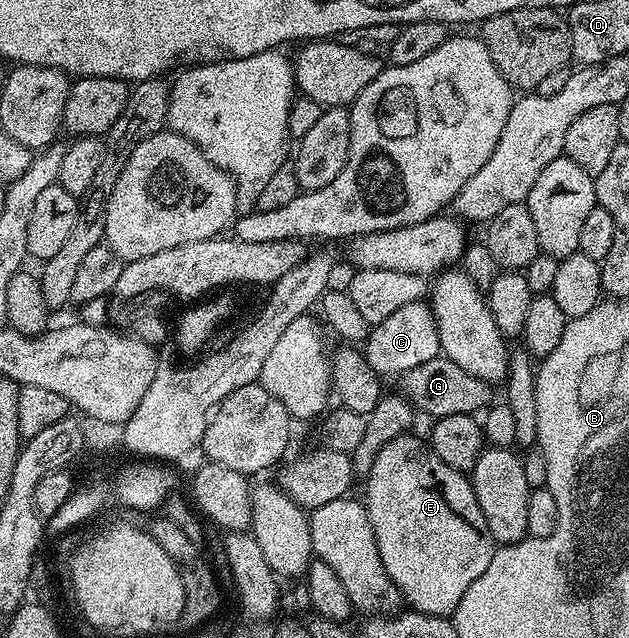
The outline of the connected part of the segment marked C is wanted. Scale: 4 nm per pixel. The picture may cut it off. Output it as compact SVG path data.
M421 300L407 302L407 306L399 306L395 314L370 327L369 335L363 341L363 355L371 370L381 378L400 378L406 372L415 370L415 366L423 366L423 362L431 362L431 358L440 356L441 343L432 307Z

